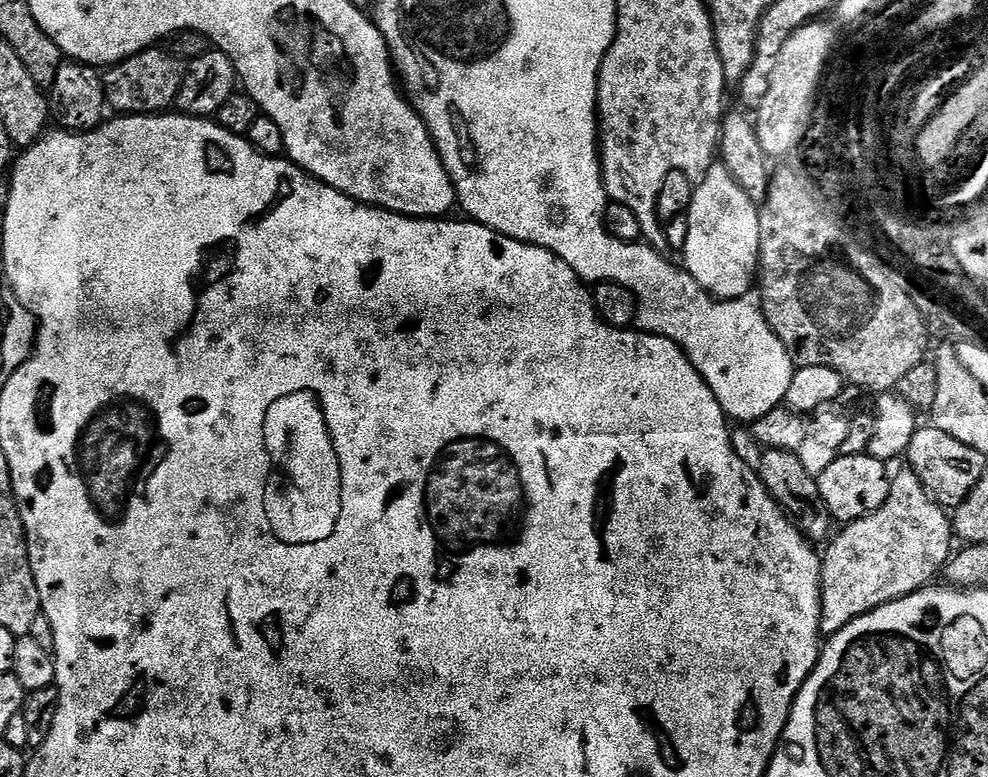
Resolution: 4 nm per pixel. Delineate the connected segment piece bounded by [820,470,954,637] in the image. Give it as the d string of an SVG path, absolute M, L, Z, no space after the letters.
M903 471L891 477L890 494L883 506L874 510L874 514L866 514L866 518L843 525L839 529L840 536L833 535L827 541L828 549L823 549L820 566L820 630L825 637L834 635L854 618L878 606L909 596L919 588L929 587L935 581L932 579L939 572L941 575L953 555L953 521L949 513L924 489L916 472Z

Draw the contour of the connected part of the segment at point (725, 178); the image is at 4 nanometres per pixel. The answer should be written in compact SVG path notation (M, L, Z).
M723 162L713 163L712 168L703 180L695 185L696 193L686 213L690 222L690 238L686 238L686 246L682 253L683 267L692 275L694 282L702 286L717 300L737 300L748 296L753 291L760 270L760 208L757 201L751 200L734 182L730 170L726 170Z

